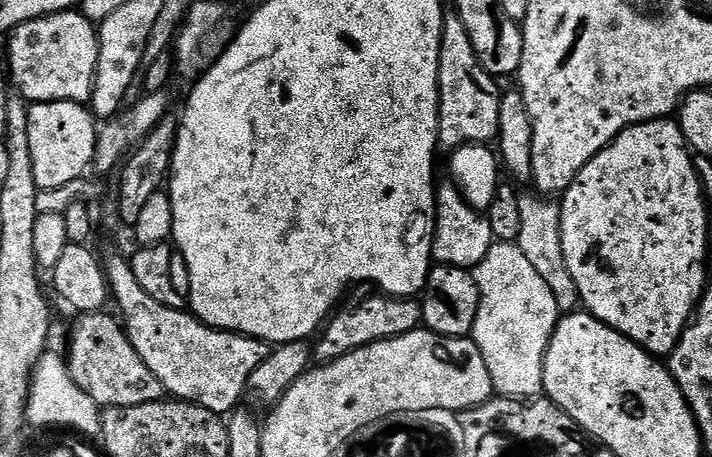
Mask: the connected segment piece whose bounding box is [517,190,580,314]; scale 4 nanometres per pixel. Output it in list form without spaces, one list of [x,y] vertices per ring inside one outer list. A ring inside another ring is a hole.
[[[519,191],[518,210],[521,211],[521,233],[517,240],[522,254],[532,263],[534,270],[546,281],[546,286],[554,293],[561,313],[570,314],[580,304],[580,295],[570,270],[566,270],[565,255],[562,251],[561,212],[557,201],[540,197],[533,191]]]

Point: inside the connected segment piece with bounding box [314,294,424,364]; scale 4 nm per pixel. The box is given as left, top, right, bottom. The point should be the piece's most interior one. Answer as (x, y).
(361, 322)

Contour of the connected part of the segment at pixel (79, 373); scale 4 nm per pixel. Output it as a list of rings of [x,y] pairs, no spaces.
[[[104,310],[85,312],[75,317],[72,345],[66,351],[68,369],[74,382],[78,382],[78,386],[82,386],[82,390],[86,390],[101,409],[138,406],[165,399],[162,382],[134,350],[123,323],[115,315],[107,316],[106,313]]]

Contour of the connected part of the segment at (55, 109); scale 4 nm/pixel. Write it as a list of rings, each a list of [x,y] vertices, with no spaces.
[[[69,100],[33,103],[30,114],[30,158],[34,158],[34,182],[39,188],[52,191],[83,177],[92,168],[96,149],[97,121],[85,105]]]

